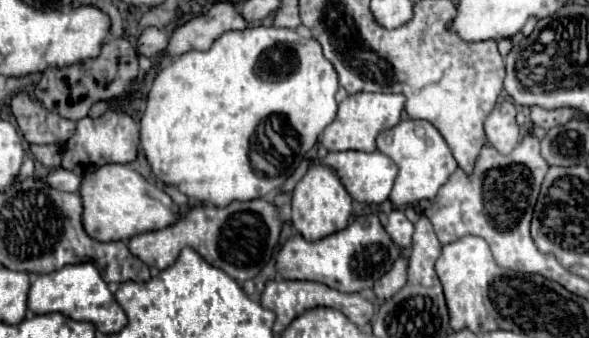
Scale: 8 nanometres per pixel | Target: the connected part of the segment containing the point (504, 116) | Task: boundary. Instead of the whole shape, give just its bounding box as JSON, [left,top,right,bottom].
[484,101,520,153]

